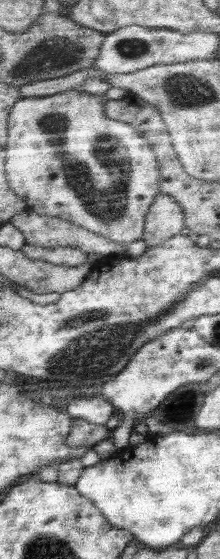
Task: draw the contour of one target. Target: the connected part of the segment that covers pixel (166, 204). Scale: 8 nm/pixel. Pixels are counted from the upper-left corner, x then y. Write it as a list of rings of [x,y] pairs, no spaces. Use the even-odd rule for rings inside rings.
[[[160,193],[153,201],[146,219],[146,233],[142,239],[151,248],[181,234],[185,227],[182,205],[170,194]]]

